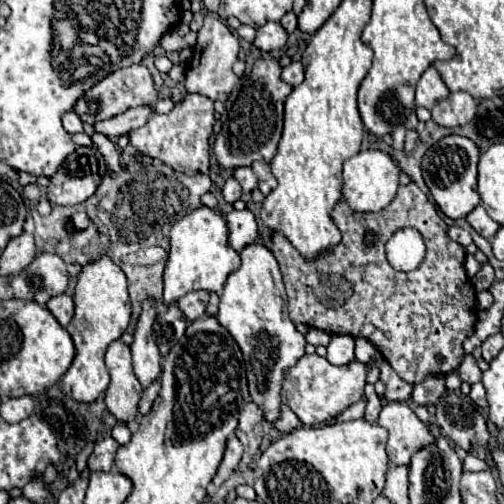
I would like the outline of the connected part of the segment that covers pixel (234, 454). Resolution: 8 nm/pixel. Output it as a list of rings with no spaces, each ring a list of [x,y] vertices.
[[[232,434],[232,436],[228,438],[226,452],[224,452],[224,458],[222,458],[222,462],[220,462],[220,468],[218,468],[216,476],[214,476],[214,484],[216,484],[216,486],[220,486],[222,482],[228,480],[228,476],[230,476],[230,474],[234,472],[234,468],[238,466],[240,458],[242,458],[242,444],[240,444],[240,440]]]

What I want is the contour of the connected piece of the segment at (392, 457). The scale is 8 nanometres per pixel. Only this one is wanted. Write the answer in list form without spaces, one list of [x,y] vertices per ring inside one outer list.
[[[406,402],[384,404],[376,422],[388,430],[386,454],[392,464],[410,464],[410,456],[434,440],[430,428],[418,420]]]

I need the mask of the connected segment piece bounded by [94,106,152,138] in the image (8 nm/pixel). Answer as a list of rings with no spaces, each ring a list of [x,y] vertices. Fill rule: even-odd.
[[[142,106],[142,108],[132,108],[126,110],[110,120],[102,120],[94,124],[94,132],[100,132],[108,138],[118,138],[122,134],[128,134],[134,128],[140,128],[142,124],[146,124],[148,116],[152,114],[152,106]]]

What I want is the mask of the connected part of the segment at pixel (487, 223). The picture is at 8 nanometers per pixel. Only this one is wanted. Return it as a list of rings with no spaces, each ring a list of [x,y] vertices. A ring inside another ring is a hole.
[[[478,204],[478,206],[466,216],[466,220],[468,220],[468,224],[470,224],[480,236],[484,236],[486,240],[490,240],[490,238],[498,232],[498,228],[500,228],[500,224],[494,222],[494,220],[486,214],[486,210],[484,210],[482,204]]]

